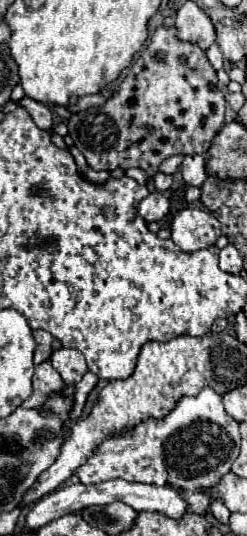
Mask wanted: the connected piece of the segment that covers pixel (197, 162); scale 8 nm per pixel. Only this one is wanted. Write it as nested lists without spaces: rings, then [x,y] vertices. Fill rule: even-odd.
[[[186,155],[180,171],[188,185],[200,187],[206,179],[206,157],[204,155]]]

